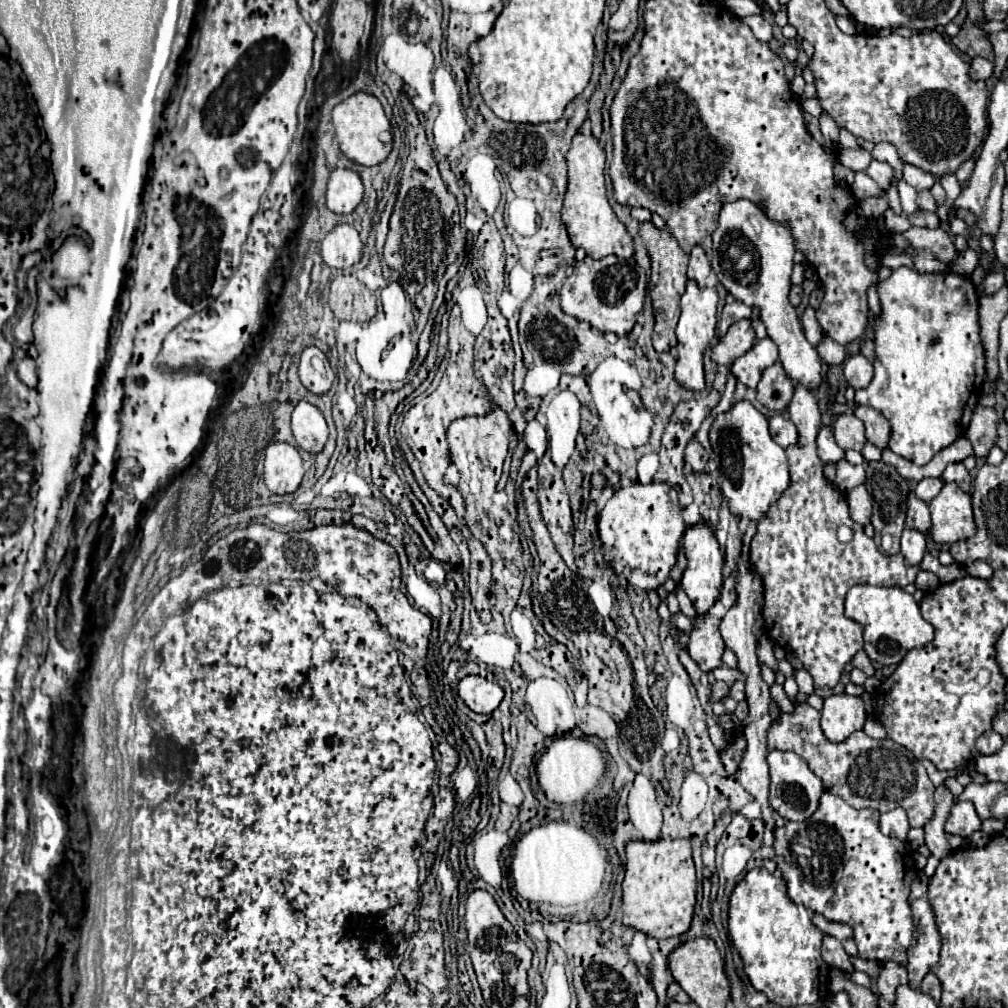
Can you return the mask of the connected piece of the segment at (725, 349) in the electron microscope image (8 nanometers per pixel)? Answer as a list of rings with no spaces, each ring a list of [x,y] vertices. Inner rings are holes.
[[[738,320],[728,328],[726,336],[720,338],[720,342],[712,348],[712,360],[716,364],[730,366],[736,358],[746,354],[754,346],[754,340],[756,340],[756,332],[752,328],[752,322]]]

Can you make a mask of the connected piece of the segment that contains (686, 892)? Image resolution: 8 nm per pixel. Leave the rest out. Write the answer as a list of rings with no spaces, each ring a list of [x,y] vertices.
[[[656,840],[656,842],[630,842],[626,844],[626,876],[622,882],[622,922],[634,930],[644,932],[652,938],[680,936],[690,928],[696,904],[696,872],[692,862],[690,842],[678,840]]]

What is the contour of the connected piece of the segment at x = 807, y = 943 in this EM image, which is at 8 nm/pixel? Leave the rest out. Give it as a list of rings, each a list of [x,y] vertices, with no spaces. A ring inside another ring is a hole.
[[[752,868],[746,876],[736,884],[730,896],[730,938],[744,960],[744,970],[752,982],[752,986],[768,996],[770,1002],[780,1006],[800,1006],[814,1004],[820,1000],[820,984],[824,982],[824,960],[820,956],[822,946],[822,930],[812,924],[810,912],[794,904],[786,894],[786,880],[772,876],[766,868]]]

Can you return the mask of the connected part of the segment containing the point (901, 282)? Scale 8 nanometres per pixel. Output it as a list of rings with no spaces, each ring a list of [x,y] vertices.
[[[900,266],[898,270],[892,272],[892,276],[888,280],[882,280],[876,284],[880,302],[882,302],[882,316],[876,318],[876,358],[874,358],[874,378],[870,382],[868,388],[864,390],[856,390],[856,402],[858,404],[866,404],[872,406],[876,410],[880,410],[890,426],[892,426],[892,436],[888,442],[888,448],[896,454],[900,454],[902,458],[922,466],[928,464],[932,460],[932,456],[936,452],[940,452],[942,448],[950,446],[958,436],[962,436],[970,424],[970,416],[978,404],[978,398],[982,394],[982,384],[984,384],[984,348],[980,342],[980,328],[978,328],[978,296],[976,296],[976,288],[972,284],[970,278],[958,276],[958,274],[920,274],[916,270],[910,270],[906,266]]]

